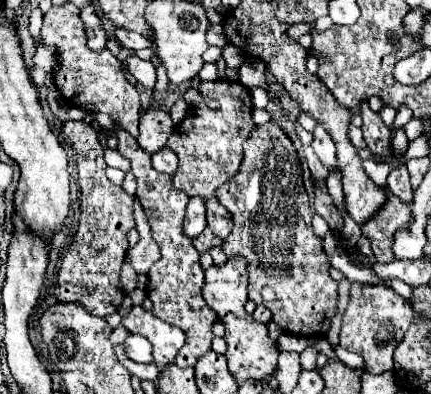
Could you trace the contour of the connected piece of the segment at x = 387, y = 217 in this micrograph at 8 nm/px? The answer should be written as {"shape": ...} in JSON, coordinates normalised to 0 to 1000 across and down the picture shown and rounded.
{"shape":[[[898,480],[898,505],[889,525],[838,571],[838,591],[861,612],[865,647],[879,668],[916,662],[912,647],[912,607],[916,591],[954,561],[954,515],[930,510]]]}

